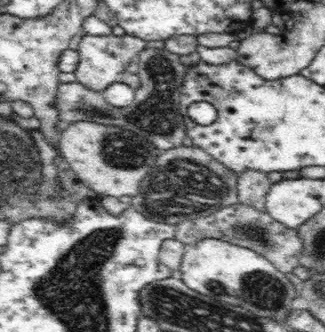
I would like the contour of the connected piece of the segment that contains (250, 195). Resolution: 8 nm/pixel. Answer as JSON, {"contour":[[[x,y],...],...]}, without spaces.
{"contour":[[[246,169],[244,173],[240,173],[237,179],[239,203],[264,210],[265,195],[272,185],[272,179],[268,181],[266,175],[268,174],[253,169]]]}

